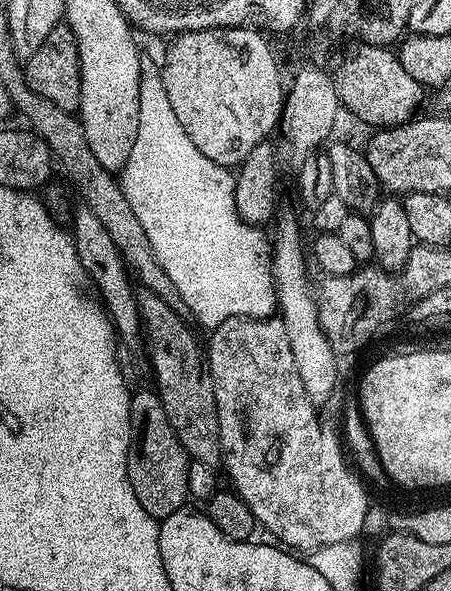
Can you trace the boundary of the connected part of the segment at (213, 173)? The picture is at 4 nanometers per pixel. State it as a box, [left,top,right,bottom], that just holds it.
[121,55,276,328]

